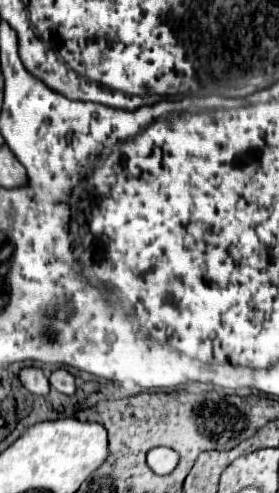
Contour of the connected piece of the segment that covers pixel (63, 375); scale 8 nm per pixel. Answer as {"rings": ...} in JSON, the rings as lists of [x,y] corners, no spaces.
{"rings":[[[58,368],[50,374],[50,386],[56,388],[58,392],[62,392],[62,394],[74,394],[74,390],[76,390],[74,376],[64,368]]]}

